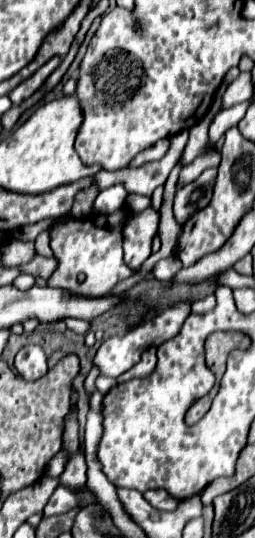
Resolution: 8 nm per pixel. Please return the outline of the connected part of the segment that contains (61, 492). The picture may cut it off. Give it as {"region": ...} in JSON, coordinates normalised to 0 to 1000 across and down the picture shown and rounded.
{"region":[[[235,901],[235,905],[212,913],[212,920],[196,924],[188,939],[173,942],[169,959],[204,961],[204,957],[227,957],[235,946],[267,950],[267,946],[290,946],[290,942],[306,942],[306,939],[329,942],[329,939],[345,939],[345,935],[361,935],[361,931],[376,931],[376,924],[369,924],[353,913],[290,916],[290,913],[275,913],[275,909],[259,909],[259,905]]]}

